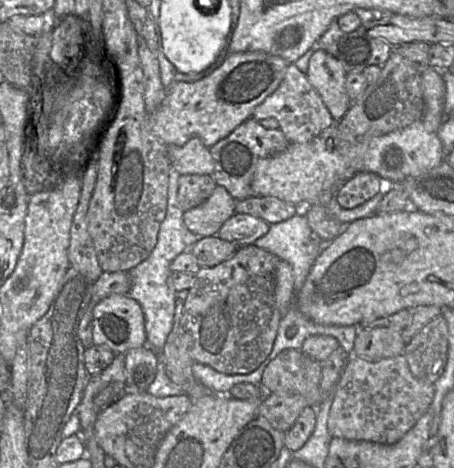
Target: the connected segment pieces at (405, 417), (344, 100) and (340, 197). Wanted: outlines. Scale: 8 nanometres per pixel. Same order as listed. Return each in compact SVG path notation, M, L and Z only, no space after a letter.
M353 354L347 357L346 364L336 384L327 419L327 428L332 437L395 444L429 410L434 395L433 384L424 383L412 375L404 354L376 362L366 361Z
M325 50L314 52L305 73L335 122L347 113L352 100L346 91L347 71L340 60Z
M370 172L356 173L340 188L336 198L341 207L355 208L380 193L382 188L394 186L380 176Z

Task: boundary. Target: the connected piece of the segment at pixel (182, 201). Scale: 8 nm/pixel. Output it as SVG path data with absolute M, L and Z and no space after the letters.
M184 174L178 180L178 206L184 212L207 200L217 184L212 175Z

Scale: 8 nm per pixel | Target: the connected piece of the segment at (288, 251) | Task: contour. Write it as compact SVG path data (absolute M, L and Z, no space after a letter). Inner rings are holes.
M294 215L282 222L270 224L268 232L252 245L267 250L290 264L296 297L317 256L329 243L331 242L323 242L312 232L304 215ZM309 237L316 245L308 243Z

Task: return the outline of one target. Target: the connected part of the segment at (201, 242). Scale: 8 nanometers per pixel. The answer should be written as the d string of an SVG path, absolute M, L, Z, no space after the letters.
M213 235L201 237L189 250L194 255L198 265L203 268L224 262L231 258L238 248L234 243Z

